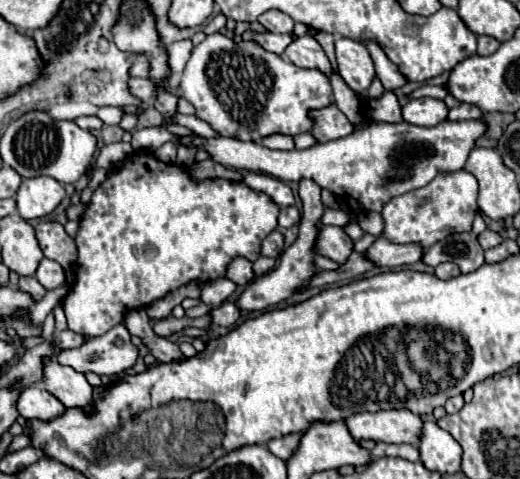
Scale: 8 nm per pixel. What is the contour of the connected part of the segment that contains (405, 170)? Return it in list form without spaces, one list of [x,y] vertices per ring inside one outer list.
[[[482,119],[476,121],[442,121],[440,125],[434,127],[416,127],[410,123],[376,123],[368,125],[364,129],[356,129],[352,135],[328,141],[328,143],[318,143],[310,149],[304,151],[272,151],[264,147],[262,143],[244,143],[240,139],[228,139],[228,137],[200,137],[200,135],[186,135],[174,139],[176,145],[184,147],[194,147],[200,151],[206,151],[214,163],[220,163],[230,169],[238,171],[258,171],[258,173],[268,173],[276,179],[282,181],[300,181],[300,179],[312,179],[318,183],[322,189],[332,191],[340,203],[348,209],[354,211],[382,211],[384,203],[388,203],[392,197],[398,197],[402,193],[408,193],[412,189],[428,185],[438,173],[442,171],[458,171],[464,167],[468,153],[474,147],[474,141],[486,131],[486,123]]]

